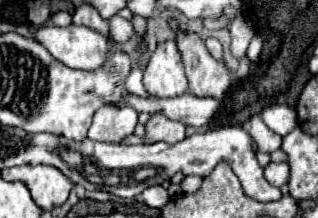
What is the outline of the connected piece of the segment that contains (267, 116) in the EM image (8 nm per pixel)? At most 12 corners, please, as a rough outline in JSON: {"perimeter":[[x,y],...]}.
{"perimeter":[[274,104],[262,111],[264,123],[284,137],[298,125],[293,108]]}

